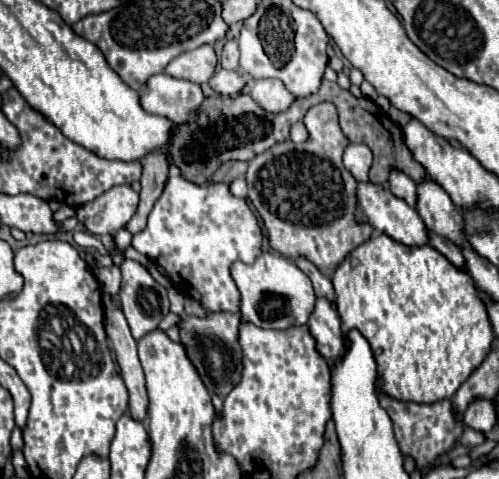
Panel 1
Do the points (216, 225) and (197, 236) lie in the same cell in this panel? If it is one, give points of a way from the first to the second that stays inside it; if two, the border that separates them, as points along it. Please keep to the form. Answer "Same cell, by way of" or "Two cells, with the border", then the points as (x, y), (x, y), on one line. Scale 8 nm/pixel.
Same cell, by way of (210, 238)

